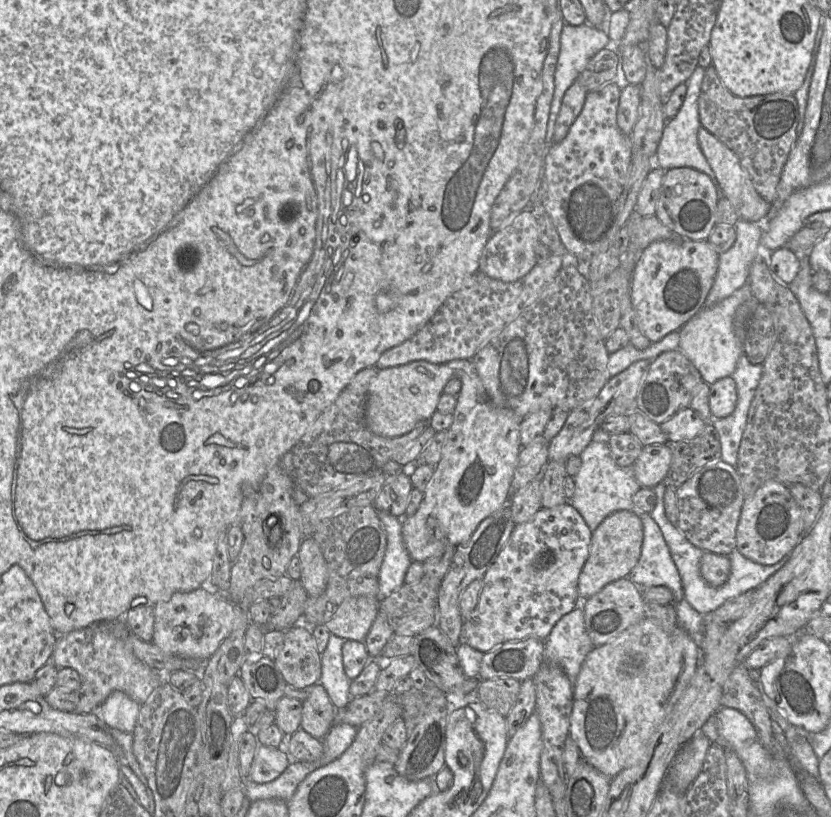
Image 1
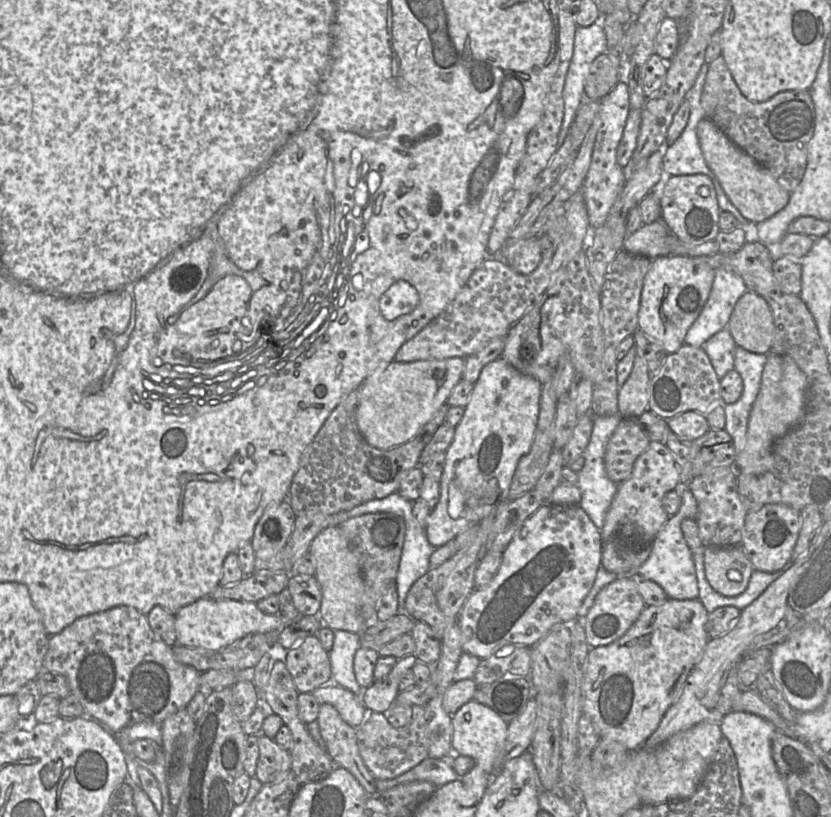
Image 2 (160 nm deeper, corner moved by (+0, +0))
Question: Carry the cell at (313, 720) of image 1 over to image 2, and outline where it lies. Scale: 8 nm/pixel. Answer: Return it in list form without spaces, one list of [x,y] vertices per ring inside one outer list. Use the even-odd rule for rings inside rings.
[[[321,704],[317,717],[326,750],[334,763],[348,770],[368,796],[377,796],[376,778],[365,766],[357,745],[356,728],[346,723],[331,704]]]

